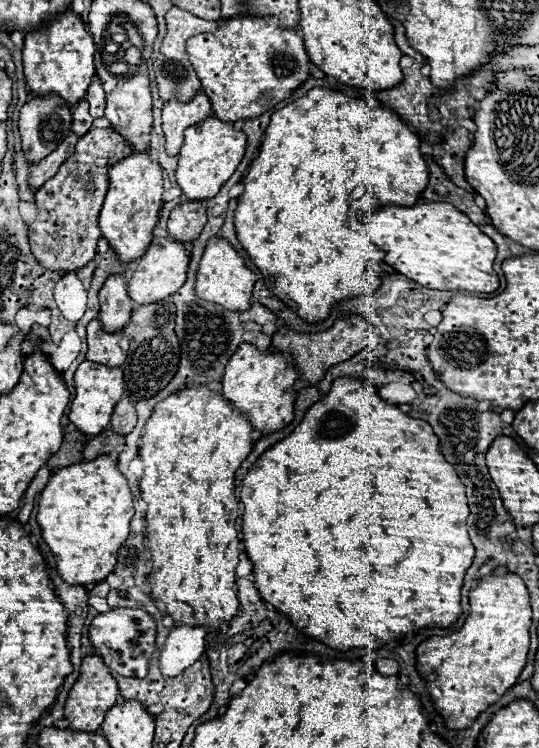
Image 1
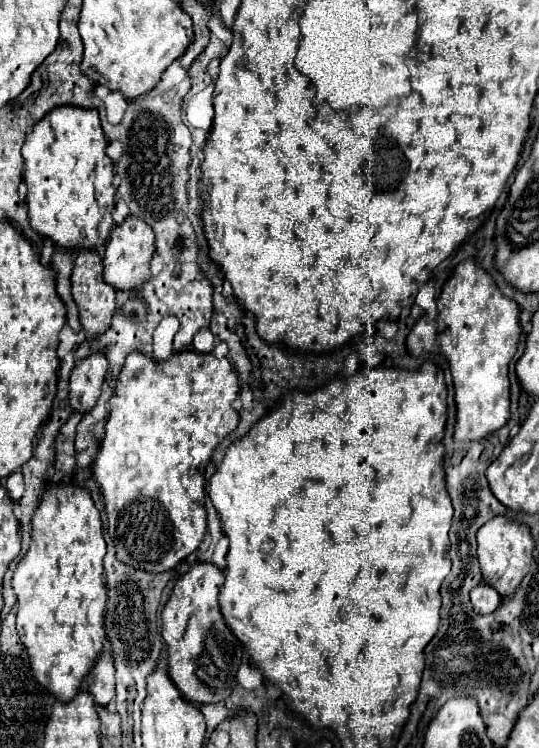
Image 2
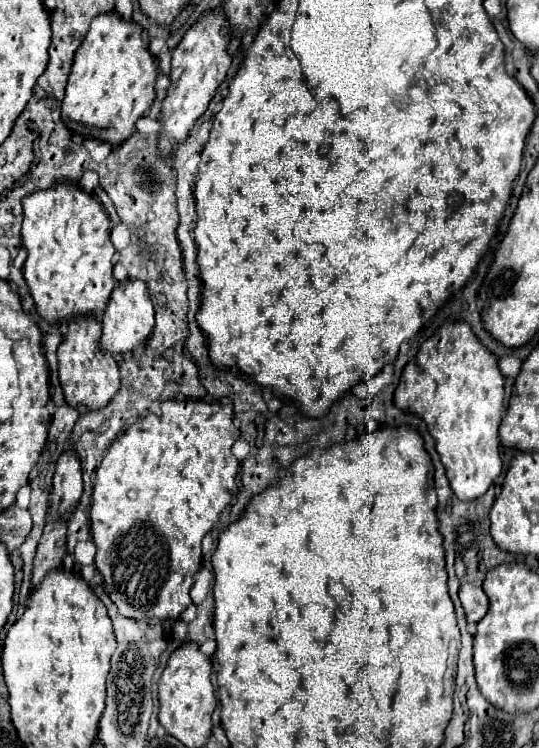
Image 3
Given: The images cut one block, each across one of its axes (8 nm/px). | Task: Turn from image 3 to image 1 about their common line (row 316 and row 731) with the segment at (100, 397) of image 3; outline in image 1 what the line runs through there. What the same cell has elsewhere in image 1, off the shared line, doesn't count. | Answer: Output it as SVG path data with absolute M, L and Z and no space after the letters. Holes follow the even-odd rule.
M86 656L82 660L80 678L72 686L72 690L68 694L68 700L66 700L66 706L64 706L64 716L70 722L70 730L96 732L100 728L100 724L104 722L106 712L116 702L118 702L118 684L112 678L112 674L108 672L108 666L104 664L104 660L100 656Z

